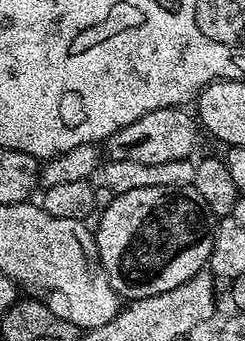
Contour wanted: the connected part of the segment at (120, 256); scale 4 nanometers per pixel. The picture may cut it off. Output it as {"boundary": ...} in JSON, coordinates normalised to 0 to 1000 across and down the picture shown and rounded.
{"boundary":[[[784,545],[547,551],[547,563],[469,572],[449,610],[408,616],[400,633],[408,654],[384,663],[392,751],[494,877],[624,874],[661,856],[694,856],[694,845],[759,833],[759,821],[845,783],[865,736],[869,654],[857,648],[849,601]]]}

